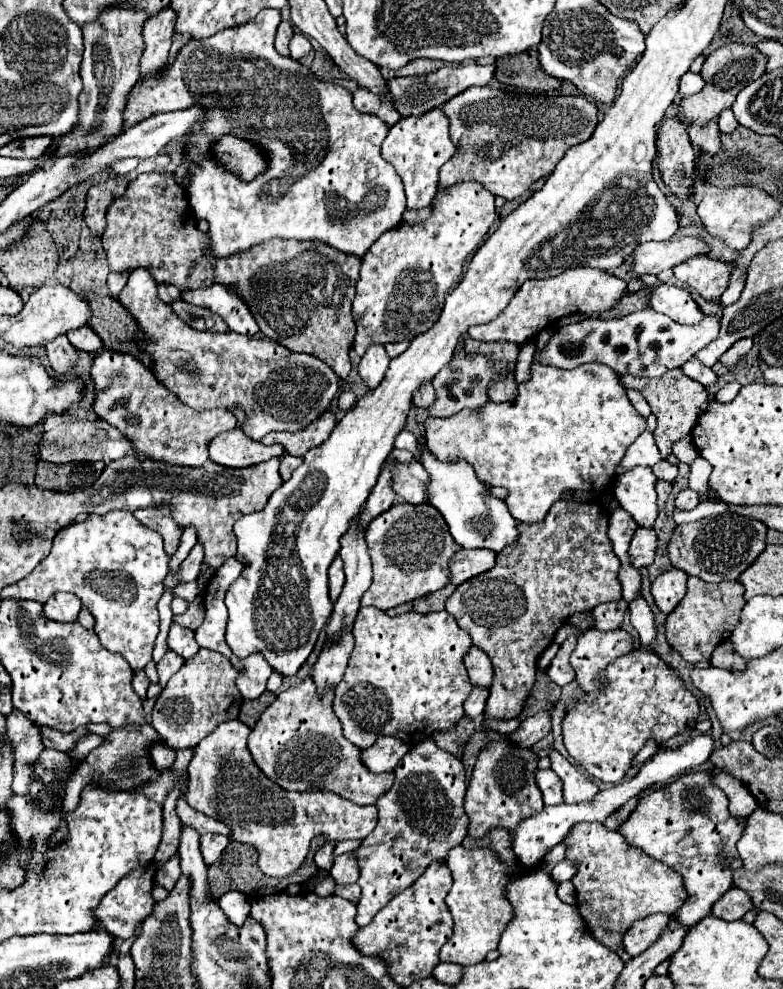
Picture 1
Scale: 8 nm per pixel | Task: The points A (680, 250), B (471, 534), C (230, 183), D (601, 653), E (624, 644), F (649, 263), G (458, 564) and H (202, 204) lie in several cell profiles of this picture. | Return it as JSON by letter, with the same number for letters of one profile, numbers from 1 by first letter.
{"A":1,"B":2,"C":3,"D":4,"E":4,"F":1,"G":5,"H":3}

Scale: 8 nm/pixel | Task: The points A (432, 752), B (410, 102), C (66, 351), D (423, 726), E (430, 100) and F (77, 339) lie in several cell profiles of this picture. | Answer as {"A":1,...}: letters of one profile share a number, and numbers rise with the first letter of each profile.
{"A":1,"B":2,"C":3,"D":4,"E":2,"F":5}

